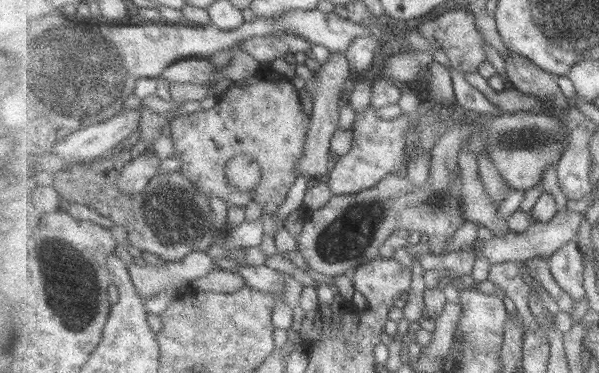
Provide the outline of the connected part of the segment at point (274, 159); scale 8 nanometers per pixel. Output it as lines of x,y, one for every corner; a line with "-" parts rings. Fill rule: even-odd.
259,67
256,79
249,77
248,81
242,79
240,85
230,85
217,99
215,106
209,110
200,110
190,115
176,115
173,118
170,127
174,156
179,159
177,171
183,173
208,199
219,197
225,201
228,211
234,205
246,209
251,201
257,201
265,216
271,216
282,207
290,187
296,181
297,169
305,152
306,138
309,137
311,116
306,115
300,93
291,81
270,67
-
237,155
251,155
262,166
263,181
252,191
242,191
234,187
228,179
227,163

